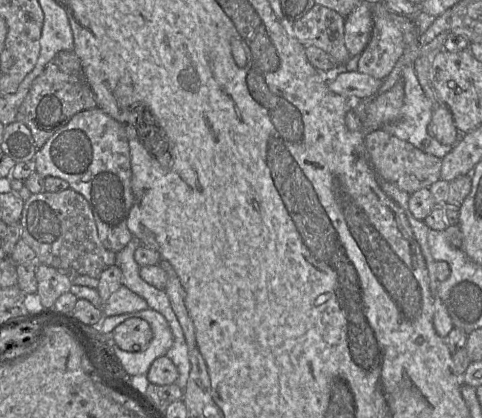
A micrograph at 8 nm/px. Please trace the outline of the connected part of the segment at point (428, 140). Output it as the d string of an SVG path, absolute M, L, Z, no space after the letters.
M413 66L402 67L399 79L404 81L404 103L400 119L382 127L387 133L411 143L426 154L443 158L452 149L428 134L434 104L425 95Z

